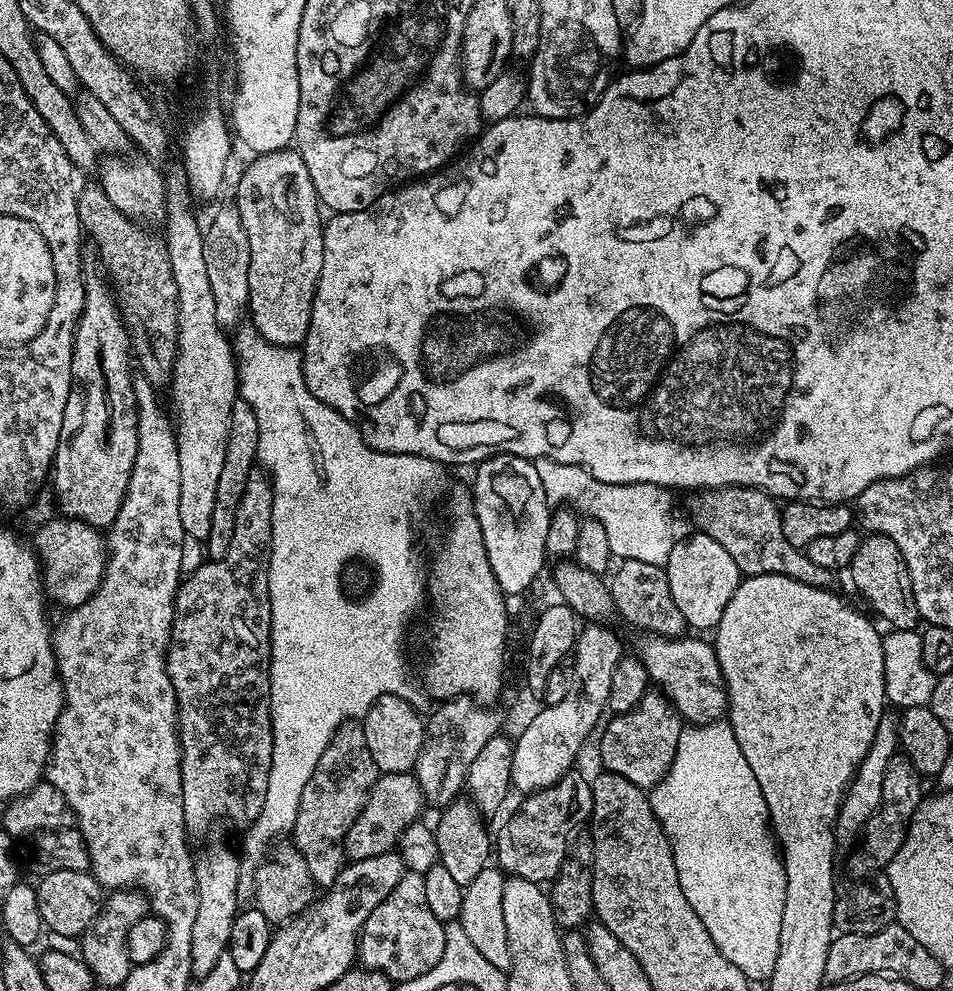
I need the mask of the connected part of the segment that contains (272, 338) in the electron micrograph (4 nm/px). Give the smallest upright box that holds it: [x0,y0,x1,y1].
[234,147,325,348]

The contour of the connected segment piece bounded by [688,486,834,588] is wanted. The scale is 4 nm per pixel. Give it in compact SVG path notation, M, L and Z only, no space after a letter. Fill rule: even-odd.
M742 486L705 488L693 491L691 496L688 512L696 523L695 527L714 538L714 542L718 542L718 546L722 546L722 550L734 558L738 570L744 576L782 574L815 588L826 588L833 583L833 569L814 566L807 551L786 542L780 525L781 505L762 489Z

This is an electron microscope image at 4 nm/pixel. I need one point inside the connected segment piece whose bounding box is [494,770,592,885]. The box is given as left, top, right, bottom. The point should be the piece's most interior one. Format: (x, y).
(538, 833)

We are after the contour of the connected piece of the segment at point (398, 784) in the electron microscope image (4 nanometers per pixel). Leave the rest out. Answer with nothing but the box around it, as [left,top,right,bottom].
[344,771,426,860]

